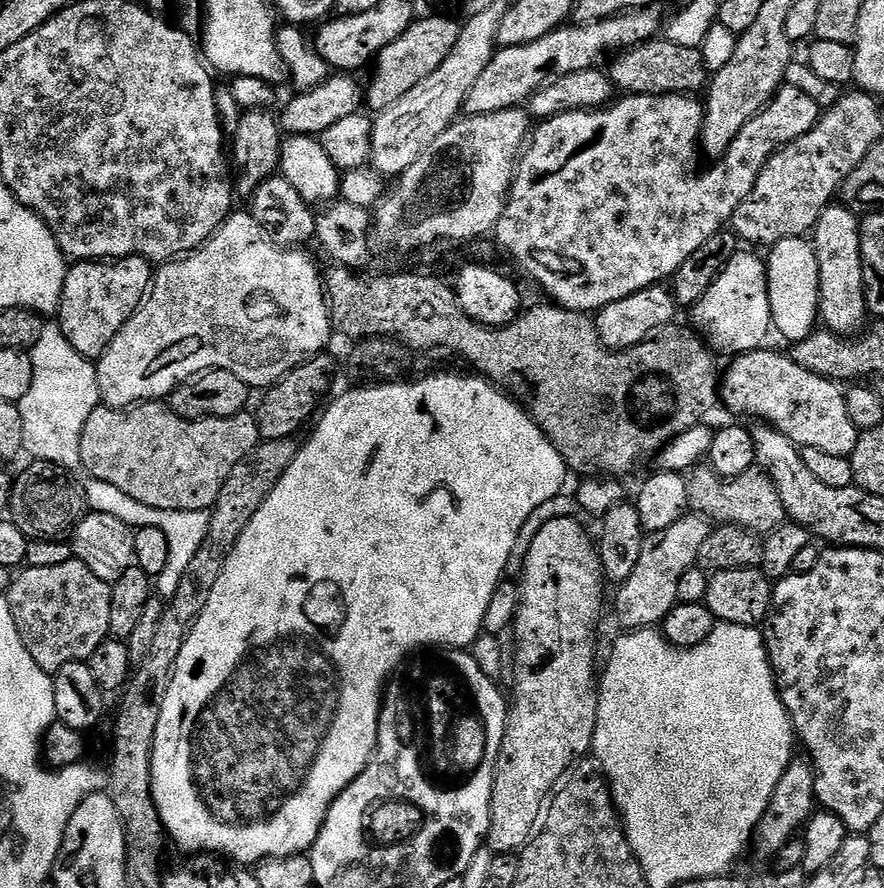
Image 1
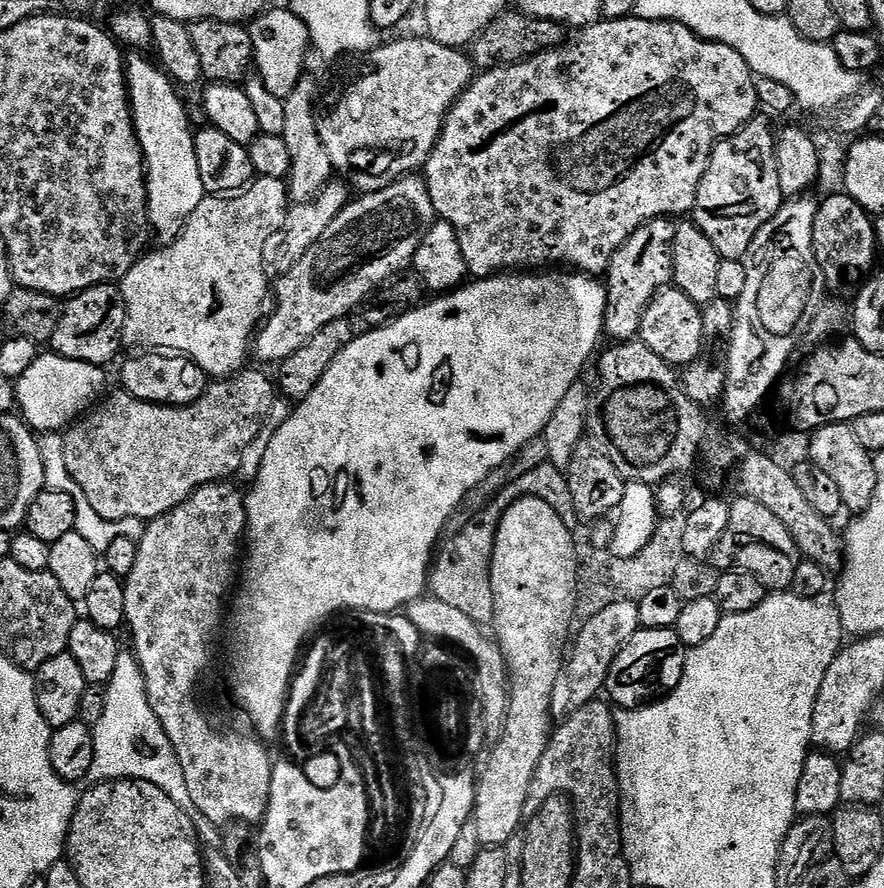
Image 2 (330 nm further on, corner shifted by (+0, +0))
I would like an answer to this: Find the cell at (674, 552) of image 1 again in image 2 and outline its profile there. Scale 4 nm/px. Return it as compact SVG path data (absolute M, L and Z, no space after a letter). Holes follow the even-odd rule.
M636 600L615 602L596 617L583 621L579 628L566 664L566 680L572 683L572 696L577 705L597 699L605 691L614 658L618 658L622 646L626 646L626 642L630 642L630 638L641 629L639 603Z

